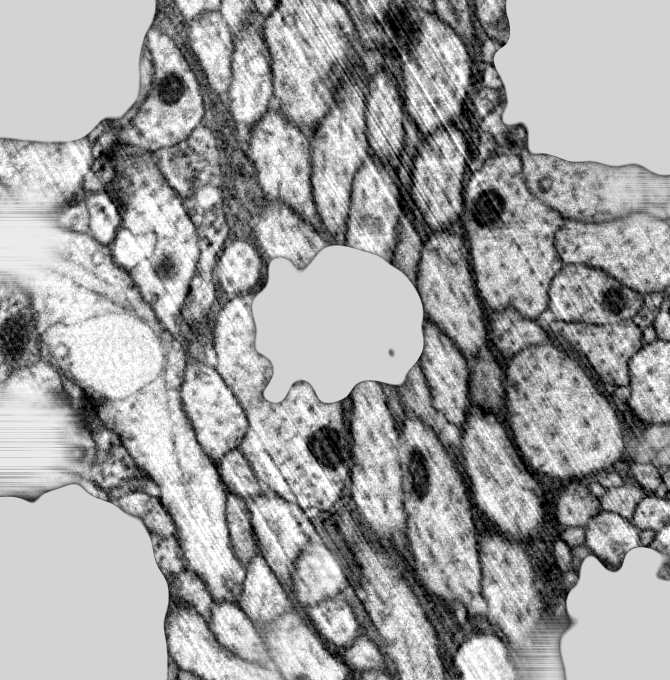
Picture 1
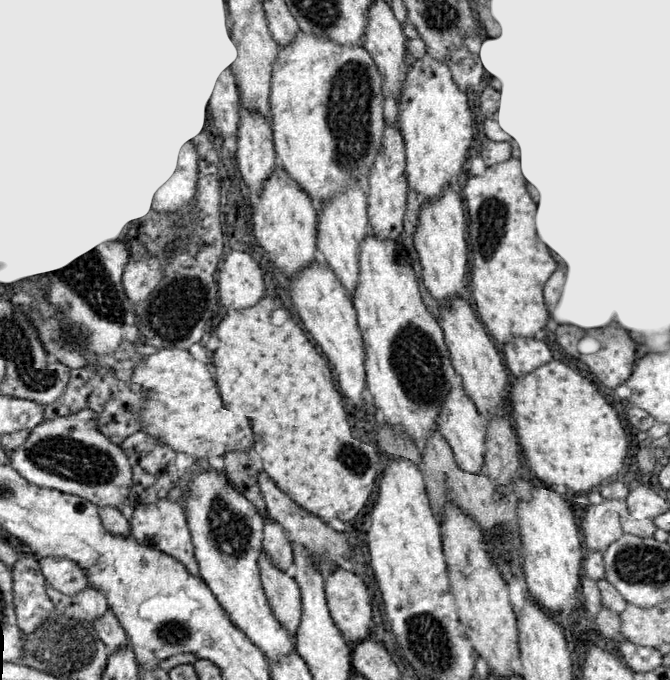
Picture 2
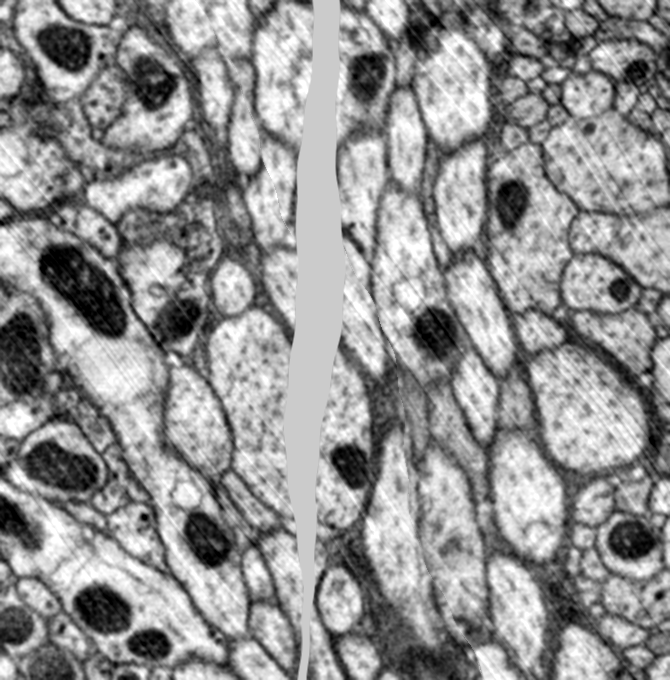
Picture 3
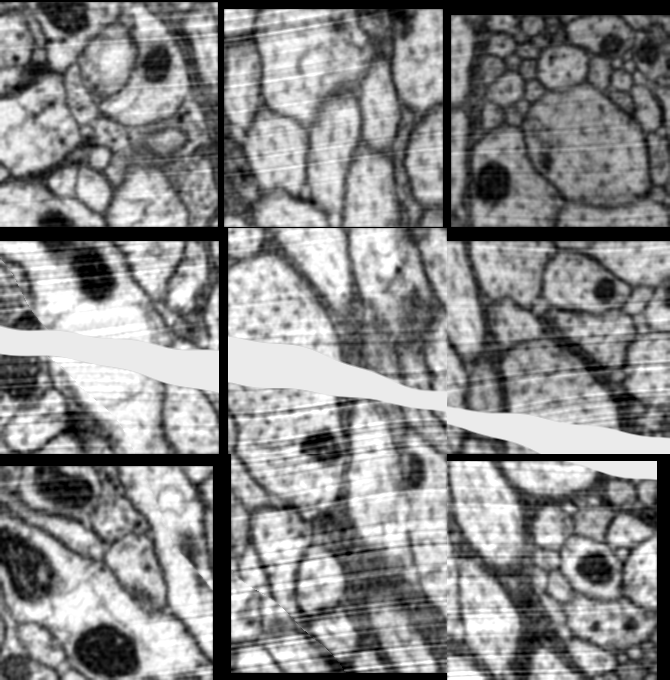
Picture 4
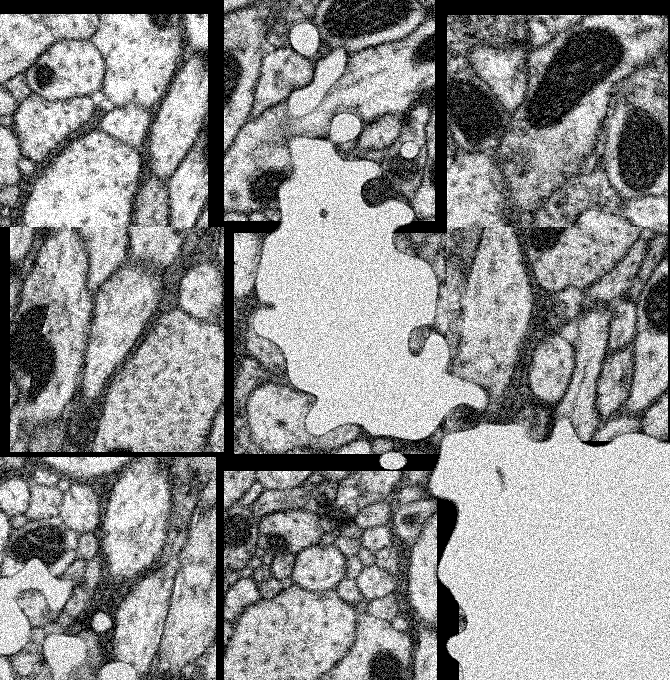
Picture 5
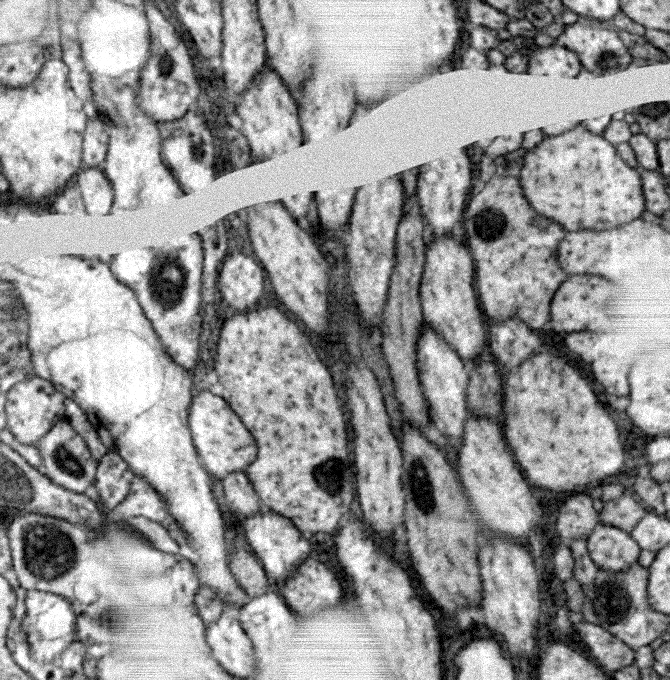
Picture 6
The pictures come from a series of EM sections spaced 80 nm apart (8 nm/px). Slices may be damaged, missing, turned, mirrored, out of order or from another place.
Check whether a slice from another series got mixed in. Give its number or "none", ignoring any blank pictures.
none

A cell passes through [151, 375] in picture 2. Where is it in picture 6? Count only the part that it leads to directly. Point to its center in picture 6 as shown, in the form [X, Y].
[226, 445]

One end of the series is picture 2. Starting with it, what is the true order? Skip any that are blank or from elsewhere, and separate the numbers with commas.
2, 5, 3, 4, 1, 6

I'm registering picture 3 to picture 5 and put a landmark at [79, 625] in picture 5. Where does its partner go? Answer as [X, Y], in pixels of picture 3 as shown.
[586, 624]

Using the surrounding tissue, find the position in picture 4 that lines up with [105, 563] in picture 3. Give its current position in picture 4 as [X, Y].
[107, 604]

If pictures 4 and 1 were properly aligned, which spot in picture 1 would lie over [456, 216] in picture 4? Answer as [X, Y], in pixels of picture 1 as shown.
[456, 246]

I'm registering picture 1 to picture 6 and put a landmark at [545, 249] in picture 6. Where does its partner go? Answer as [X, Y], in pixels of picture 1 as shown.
[542, 234]

